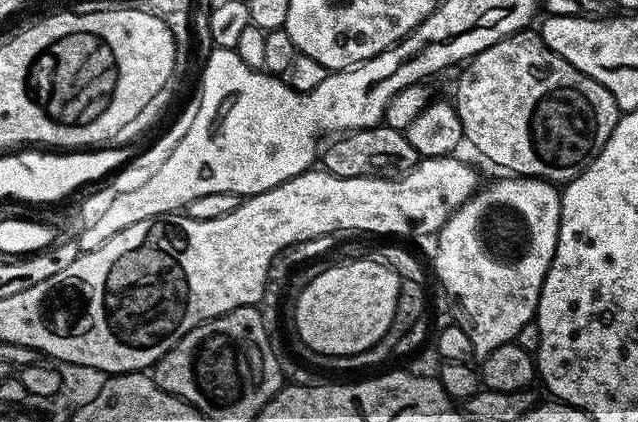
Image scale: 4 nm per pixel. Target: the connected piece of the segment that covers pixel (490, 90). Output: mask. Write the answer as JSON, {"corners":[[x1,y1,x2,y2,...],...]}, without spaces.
{"corners":[[529,28,520,30,469,59,457,82,457,115,465,133,464,141,470,142,487,161,502,166,505,169,502,171,523,178,544,178,554,184,568,184,599,156,615,128,619,111,611,92,607,92,603,84,591,80,591,76,579,72,579,68,563,60,563,56,551,52,540,33,531,31]]}

